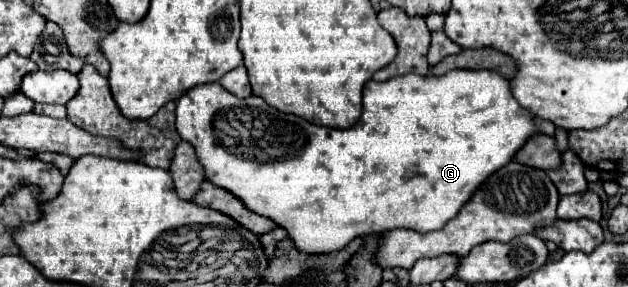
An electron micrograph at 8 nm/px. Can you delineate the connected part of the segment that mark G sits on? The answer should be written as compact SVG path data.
M450 71L448 75L434 77L434 75L400 75L390 81L368 81L364 85L364 105L360 121L352 129L332 129L332 127L320 127L314 123L304 121L302 117L282 113L270 105L266 105L264 99L250 95L246 99L240 99L232 93L228 93L220 83L204 83L196 85L190 91L186 91L178 103L176 103L176 129L184 141L188 141L196 149L196 157L204 167L206 181L216 183L216 187L224 187L226 191L232 191L232 195L238 195L242 203L256 211L258 215L264 215L272 219L278 227L288 231L288 237L292 239L294 247L302 253L332 253L344 249L352 239L372 235L372 233L384 233L388 229L412 229L412 231L436 231L444 227L450 219L458 215L462 205L468 201L468 197L478 189L478 185L486 179L486 175L492 175L492 171L504 167L512 161L514 153L522 147L522 143L536 133L534 117L518 107L516 99L510 93L510 83L496 75L496 71Z

